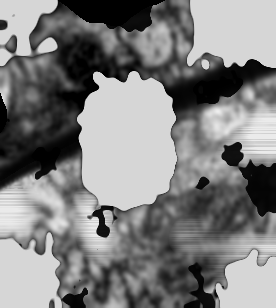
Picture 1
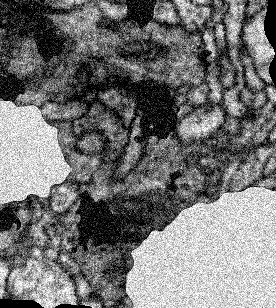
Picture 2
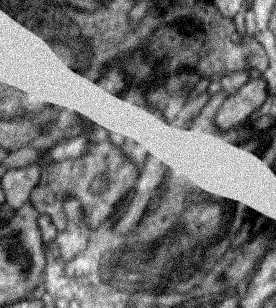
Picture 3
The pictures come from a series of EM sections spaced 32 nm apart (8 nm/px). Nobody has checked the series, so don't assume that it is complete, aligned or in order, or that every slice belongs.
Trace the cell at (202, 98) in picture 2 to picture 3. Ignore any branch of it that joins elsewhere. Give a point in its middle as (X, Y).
(233, 83)

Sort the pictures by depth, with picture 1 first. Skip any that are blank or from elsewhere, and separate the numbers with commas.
1, 2, 3

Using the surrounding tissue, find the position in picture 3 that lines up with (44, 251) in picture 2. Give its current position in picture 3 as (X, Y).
(57, 299)

